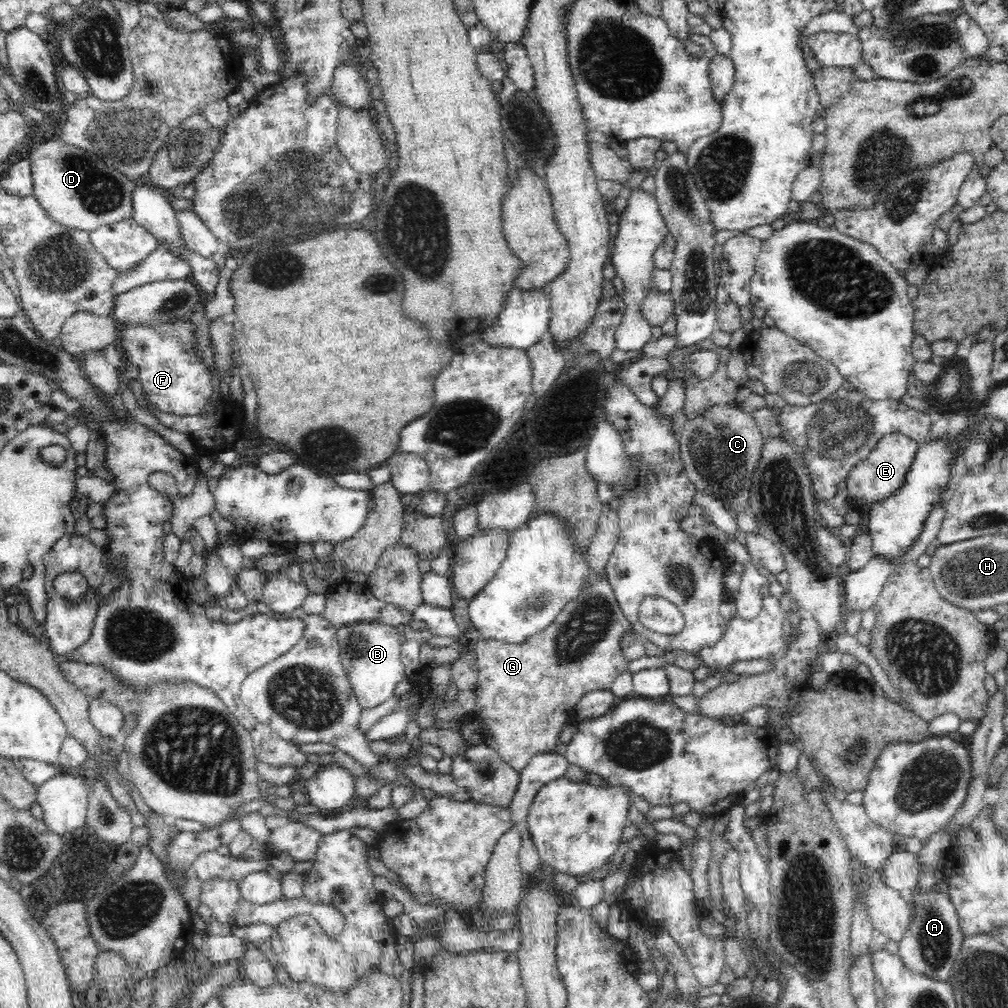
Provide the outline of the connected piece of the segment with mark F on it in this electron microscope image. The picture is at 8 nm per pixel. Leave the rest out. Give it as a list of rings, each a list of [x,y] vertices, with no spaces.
[[[176,318],[174,321],[165,322],[163,325],[134,325],[131,329],[121,330],[120,344],[124,348],[124,359],[129,360],[139,368],[139,377],[134,383],[141,399],[147,399],[151,406],[155,406],[167,416],[195,417],[202,412],[202,408],[210,402],[214,392],[214,382],[208,366],[202,362],[196,353],[188,353],[188,346],[198,346],[196,338],[196,325],[188,319]]]

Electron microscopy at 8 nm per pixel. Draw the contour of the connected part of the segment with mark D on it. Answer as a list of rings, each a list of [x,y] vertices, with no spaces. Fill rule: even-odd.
[[[47,140],[32,149],[27,157],[32,171],[33,194],[54,222],[63,227],[89,233],[97,227],[110,226],[114,222],[132,218],[132,195],[137,187],[135,181],[124,176],[114,166],[106,164],[99,156],[64,143],[64,140]]]

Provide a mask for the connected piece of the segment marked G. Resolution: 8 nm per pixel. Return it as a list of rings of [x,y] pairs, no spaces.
[[[604,502],[598,520],[596,535],[587,549],[586,562],[590,569],[589,578],[581,584],[580,594],[564,605],[560,616],[540,633],[534,634],[522,644],[505,643],[488,639],[479,639],[474,652],[477,656],[477,681],[472,689],[477,704],[473,718],[484,724],[484,742],[504,760],[514,771],[521,775],[522,770],[530,763],[535,754],[552,753],[559,743],[559,732],[574,710],[564,710],[576,703],[587,692],[608,690],[617,676],[627,670],[626,655],[623,654],[622,642],[628,634],[634,634],[632,624],[624,617],[613,588],[605,574],[606,564],[614,552],[620,537],[620,526],[616,510]]]

